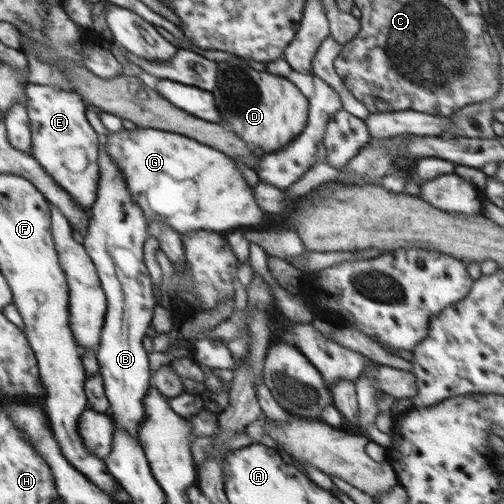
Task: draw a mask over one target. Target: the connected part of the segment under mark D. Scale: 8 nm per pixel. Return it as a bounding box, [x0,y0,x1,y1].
[211,57,309,154]

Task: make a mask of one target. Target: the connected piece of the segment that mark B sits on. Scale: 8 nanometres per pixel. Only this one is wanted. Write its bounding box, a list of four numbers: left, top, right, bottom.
[83,144,154,436]

